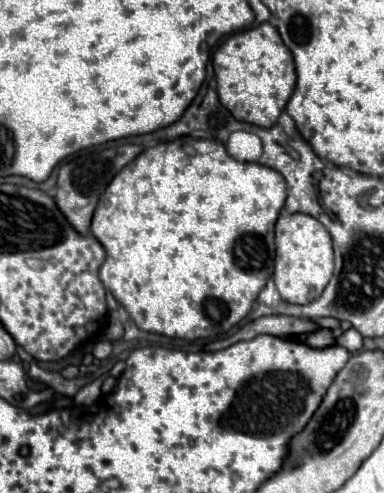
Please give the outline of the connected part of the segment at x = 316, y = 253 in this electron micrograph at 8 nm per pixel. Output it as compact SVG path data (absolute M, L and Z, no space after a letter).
M282 212L276 222L276 258L274 258L274 282L276 290L286 302L308 304L316 300L332 278L334 254L332 238L328 230L310 214Z

